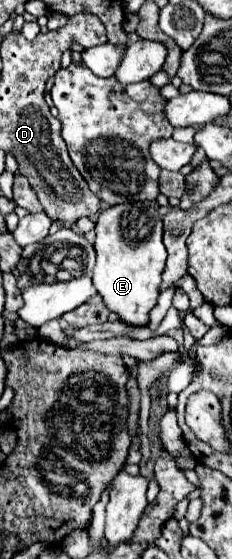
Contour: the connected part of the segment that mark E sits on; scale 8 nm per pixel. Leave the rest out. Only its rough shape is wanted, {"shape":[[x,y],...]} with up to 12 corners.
{"shape":[[149,202],[109,206],[93,286],[123,324],[149,326],[167,260]]}

